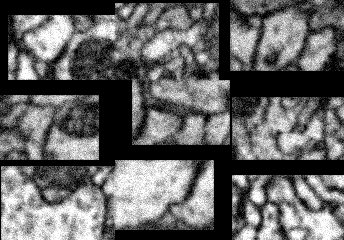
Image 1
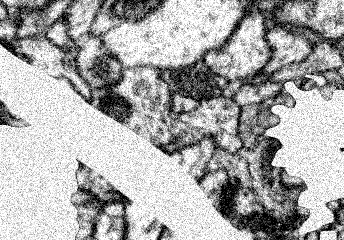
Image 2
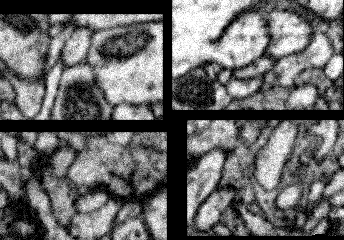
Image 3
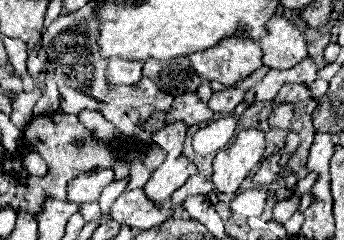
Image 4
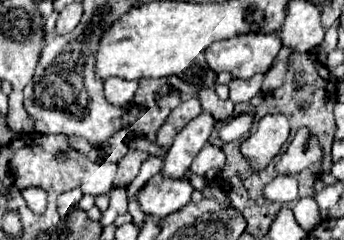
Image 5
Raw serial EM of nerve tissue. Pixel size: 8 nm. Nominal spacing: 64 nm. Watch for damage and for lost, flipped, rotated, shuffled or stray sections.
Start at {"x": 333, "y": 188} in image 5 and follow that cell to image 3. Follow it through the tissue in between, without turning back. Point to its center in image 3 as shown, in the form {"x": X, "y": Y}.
{"x": 337, "y": 216}

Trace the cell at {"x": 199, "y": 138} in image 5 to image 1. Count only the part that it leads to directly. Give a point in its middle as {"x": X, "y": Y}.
{"x": 284, "y": 34}

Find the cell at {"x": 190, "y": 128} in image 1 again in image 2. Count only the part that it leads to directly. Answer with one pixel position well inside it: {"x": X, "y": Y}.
{"x": 327, "y": 59}

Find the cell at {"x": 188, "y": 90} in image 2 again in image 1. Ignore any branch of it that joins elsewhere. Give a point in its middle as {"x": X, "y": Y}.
{"x": 69, "y": 171}

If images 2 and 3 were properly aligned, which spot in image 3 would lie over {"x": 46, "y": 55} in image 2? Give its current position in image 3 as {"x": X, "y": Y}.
{"x": 31, "y": 89}

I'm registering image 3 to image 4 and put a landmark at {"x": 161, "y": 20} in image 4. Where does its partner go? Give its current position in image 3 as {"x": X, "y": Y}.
{"x": 178, "y": 35}

